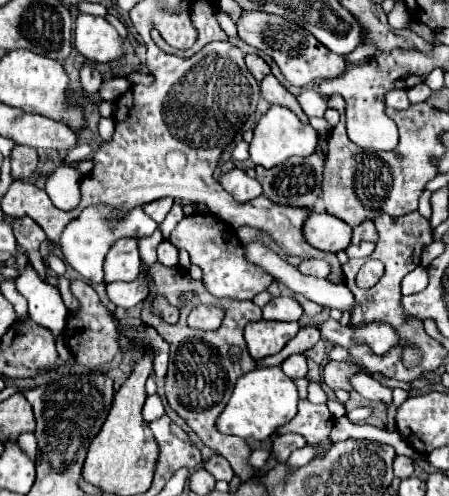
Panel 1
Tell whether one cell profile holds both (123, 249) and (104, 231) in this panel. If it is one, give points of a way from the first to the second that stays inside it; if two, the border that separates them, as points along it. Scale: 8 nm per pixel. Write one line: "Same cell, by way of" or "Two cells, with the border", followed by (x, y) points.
Two cells, with the border (104, 283), (103, 265), (106, 256), (109, 254), (110, 248), (114, 245), (114, 242), (117, 242), (122, 238), (139, 239)

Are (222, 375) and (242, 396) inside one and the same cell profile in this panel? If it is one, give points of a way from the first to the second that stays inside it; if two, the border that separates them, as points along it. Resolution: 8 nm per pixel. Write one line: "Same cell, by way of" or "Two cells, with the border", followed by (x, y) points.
Two cells, with the border (246, 439), (219, 433), (215, 429), (215, 423), (217, 417), (230, 401), (238, 378), (254, 371), (258, 365)

